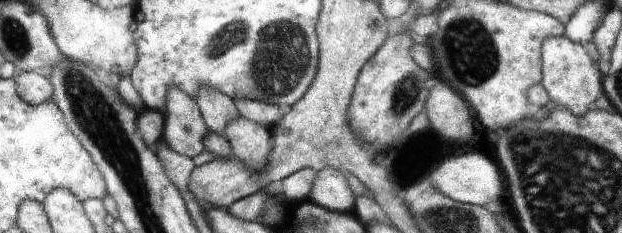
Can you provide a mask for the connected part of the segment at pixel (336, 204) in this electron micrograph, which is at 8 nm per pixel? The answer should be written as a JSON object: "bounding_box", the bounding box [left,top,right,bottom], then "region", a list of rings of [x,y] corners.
{"bounding_box":[308,166,356,214],"region":[[[332,166],[316,171],[308,200],[326,210],[346,214],[351,213],[356,204],[356,198],[342,171]]]}

